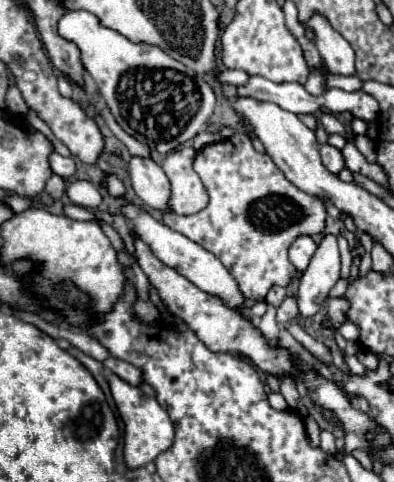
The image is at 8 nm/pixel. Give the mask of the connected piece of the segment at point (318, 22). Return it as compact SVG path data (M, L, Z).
M312 16L312 20L308 20L308 28L312 28L316 36L314 44L330 72L344 76L356 72L352 46L328 24L328 20L324 20L324 16Z

